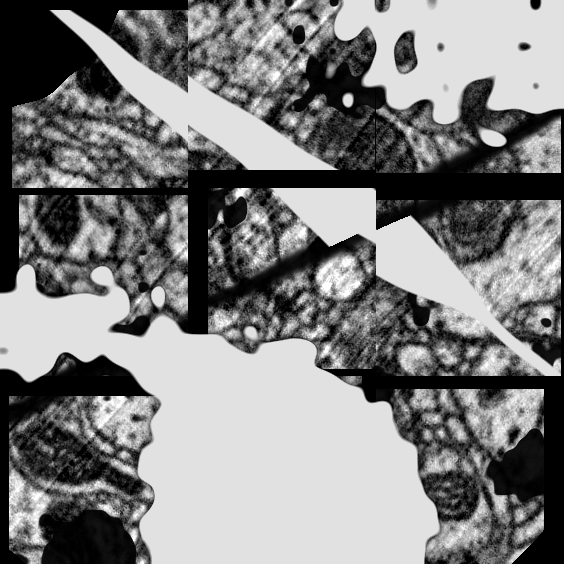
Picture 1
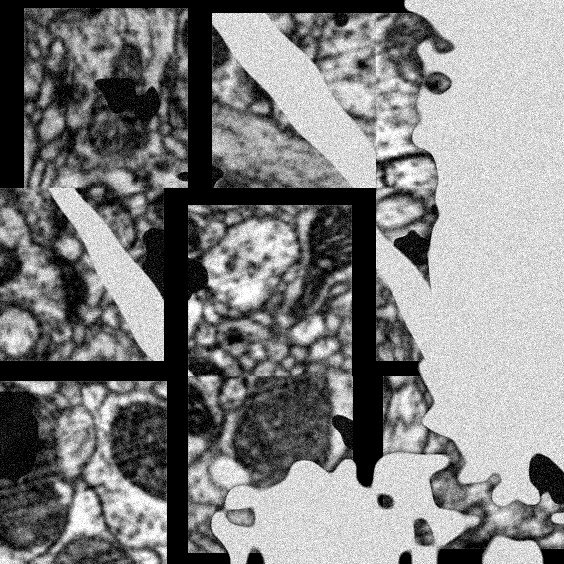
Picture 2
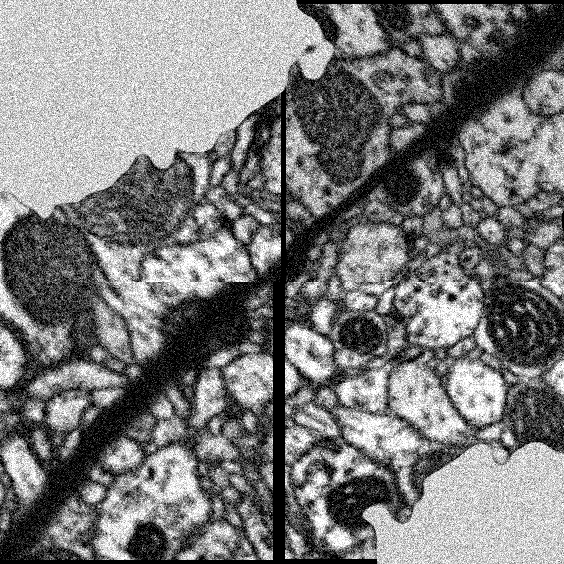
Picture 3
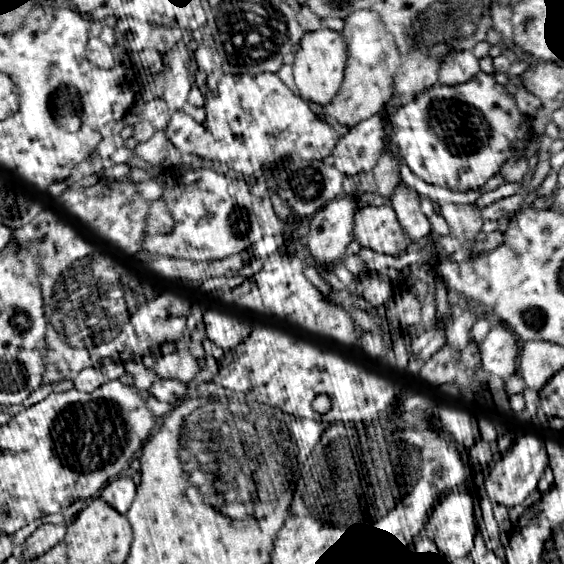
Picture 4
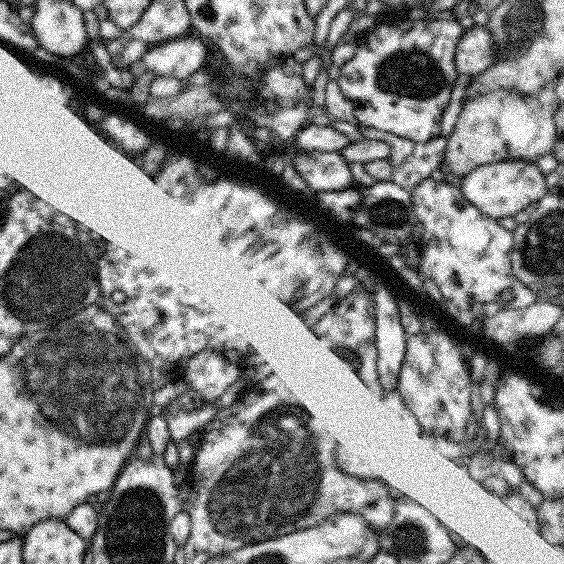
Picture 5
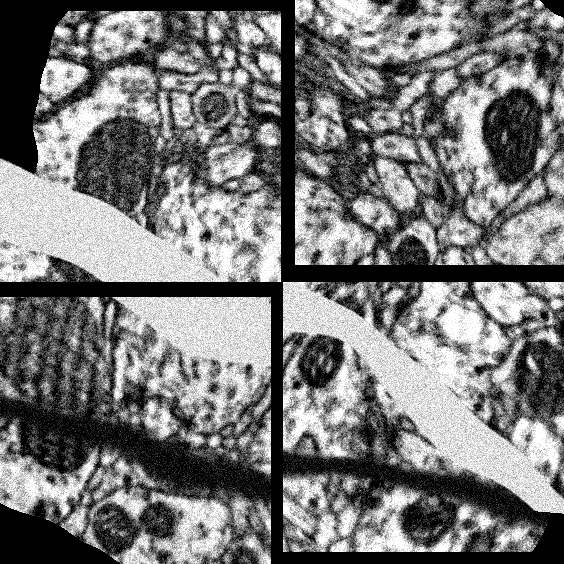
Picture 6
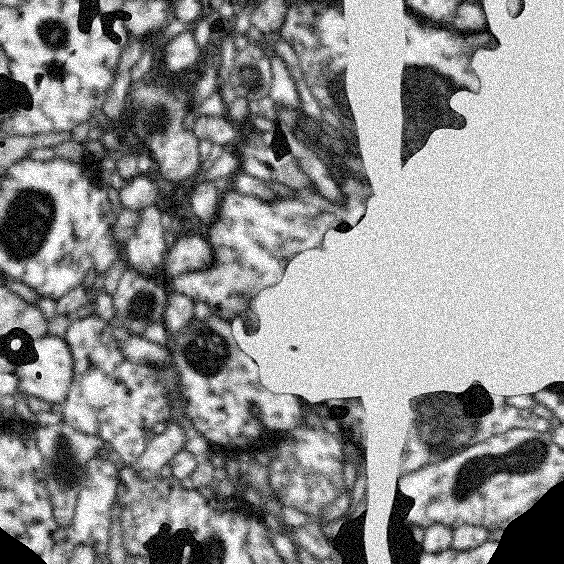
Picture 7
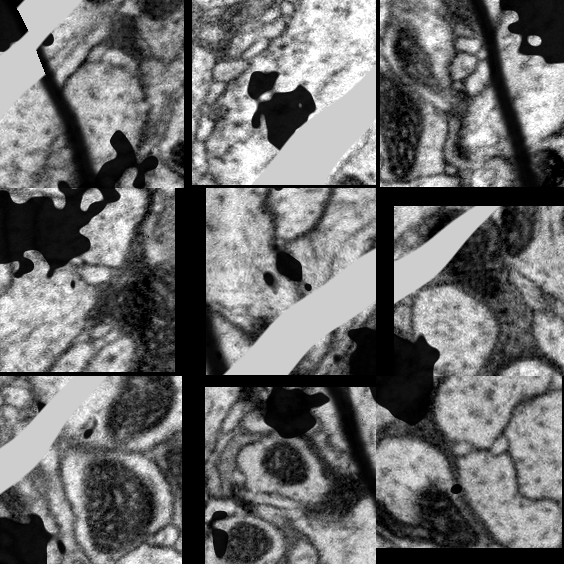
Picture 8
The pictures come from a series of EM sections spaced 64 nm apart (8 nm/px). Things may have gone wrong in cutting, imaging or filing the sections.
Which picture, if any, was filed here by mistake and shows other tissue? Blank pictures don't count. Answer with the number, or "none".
8

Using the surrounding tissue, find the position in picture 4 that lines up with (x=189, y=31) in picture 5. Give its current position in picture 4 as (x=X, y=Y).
(x=518, y=345)

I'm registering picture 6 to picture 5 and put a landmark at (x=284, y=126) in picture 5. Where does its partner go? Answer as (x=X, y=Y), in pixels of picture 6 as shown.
(x=375, y=123)

